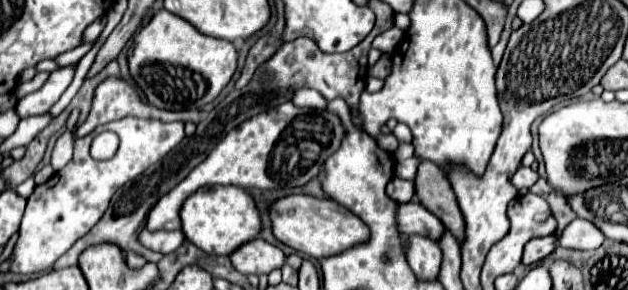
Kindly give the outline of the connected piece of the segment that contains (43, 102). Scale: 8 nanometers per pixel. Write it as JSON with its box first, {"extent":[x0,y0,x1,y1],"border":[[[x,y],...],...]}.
{"extent":[16,63,78,119],"border":[[[78,63],[62,67],[62,69],[56,69],[54,73],[50,73],[48,81],[38,91],[22,97],[16,103],[18,117],[24,119],[24,117],[30,117],[30,115],[42,115],[42,113],[50,111],[50,107],[60,99],[60,95],[72,83],[76,69],[78,69]]]}

